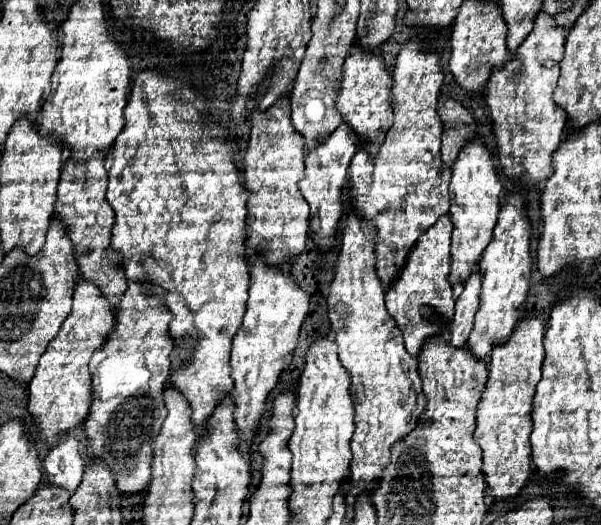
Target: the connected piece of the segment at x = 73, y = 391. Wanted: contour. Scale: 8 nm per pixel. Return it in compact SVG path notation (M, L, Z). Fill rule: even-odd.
M78 280L74 290L74 306L70 316L64 320L58 336L48 344L46 352L42 354L34 378L28 386L28 410L40 428L42 438L50 444L56 444L62 432L76 428L86 416L90 408L90 370L88 362L90 356L102 348L108 338L108 332L116 326L116 310L112 308L110 300L104 298L102 290L88 282ZM32 388L32 392L30 392Z

